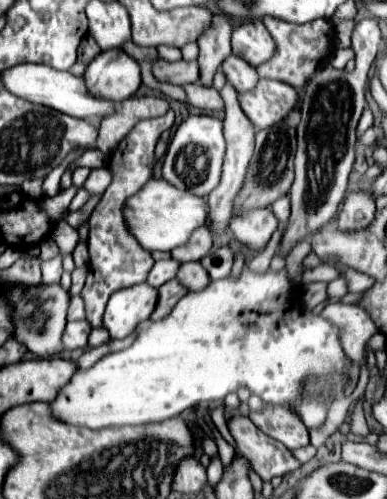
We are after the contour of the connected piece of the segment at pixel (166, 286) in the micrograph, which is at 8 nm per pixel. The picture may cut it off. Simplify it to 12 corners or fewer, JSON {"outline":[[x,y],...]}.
{"outline":[[177,279],[159,287],[151,319],[161,319],[187,293]]}

